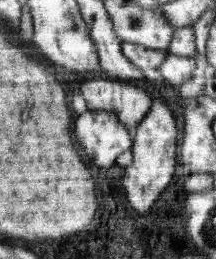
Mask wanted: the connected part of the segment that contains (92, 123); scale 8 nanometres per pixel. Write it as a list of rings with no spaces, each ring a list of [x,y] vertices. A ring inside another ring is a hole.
[[[89,109],[75,120],[75,138],[85,152],[93,154],[89,160],[99,168],[111,168],[119,154],[132,148],[134,141],[116,114]]]

